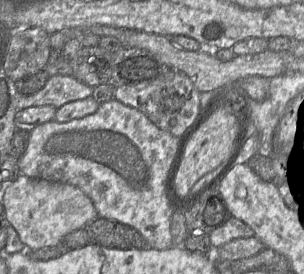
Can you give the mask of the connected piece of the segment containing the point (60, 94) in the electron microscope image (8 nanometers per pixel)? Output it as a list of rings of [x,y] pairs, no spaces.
[[[50,76],[45,86],[35,94],[23,95],[18,92],[17,110],[31,106],[51,105],[60,108],[64,104],[88,98],[93,87],[86,85],[73,76]]]

